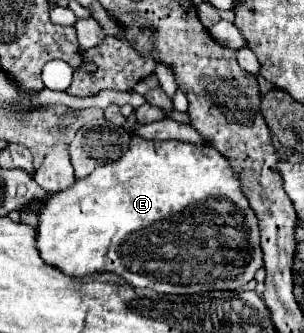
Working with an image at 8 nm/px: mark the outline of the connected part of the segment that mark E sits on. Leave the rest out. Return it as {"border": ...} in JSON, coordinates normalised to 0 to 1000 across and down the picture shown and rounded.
{"border":[[[434,408],[421,456],[362,492],[322,498],[309,523],[250,541],[243,559],[171,583],[132,643],[118,673],[118,745],[138,769],[138,781],[191,811],[204,811],[217,829],[283,829],[309,817],[375,817],[441,865],[493,865],[520,883],[651,883],[651,877],[697,877],[697,871],[789,871],[803,853],[816,853],[842,811],[862,805],[862,745],[855,745],[855,691],[849,691],[849,655],[836,655],[836,631],[809,619],[809,595],[796,595],[796,571],[783,571],[783,547],[770,547],[770,523],[757,523],[757,498],[743,498],[743,474],[717,462],[697,438],[638,438],[618,426],[500,426],[474,420],[461,408]]]}

